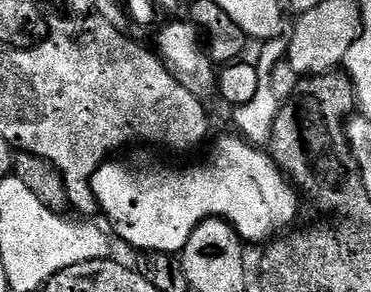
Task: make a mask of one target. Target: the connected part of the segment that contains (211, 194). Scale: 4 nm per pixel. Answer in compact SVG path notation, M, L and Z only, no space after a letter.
M234 136L216 141L210 157L195 168L137 168L134 164L114 159L101 164L90 179L90 189L94 192L100 212L102 208L107 222L114 227L113 235L118 235L124 243L131 244L134 248L152 252L148 254L178 254L188 242L192 230L196 230L200 222L211 218L226 221L243 241L250 243L251 240L259 245L293 229L297 225L294 223L298 220L298 200L300 201L294 186L288 183L278 165L261 147Z

